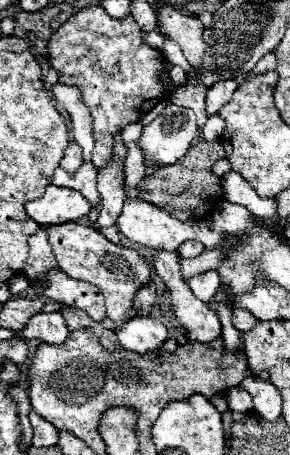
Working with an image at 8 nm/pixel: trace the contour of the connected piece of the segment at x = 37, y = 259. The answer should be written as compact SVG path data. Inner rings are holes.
M40 228L36 234L32 234L28 238L28 246L30 246L30 254L22 266L22 274L26 278L40 278L40 274L46 274L54 268L58 268L58 262L52 254L50 242L48 242L48 232L46 228Z

